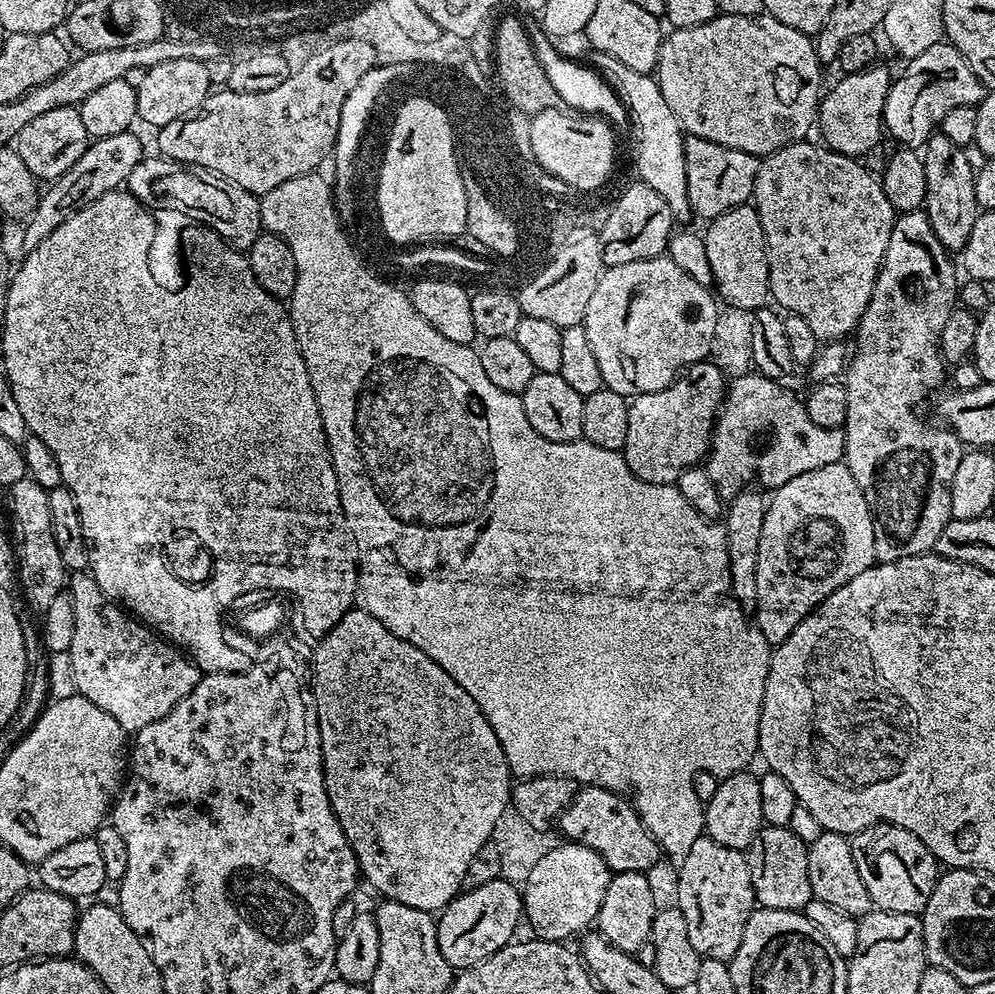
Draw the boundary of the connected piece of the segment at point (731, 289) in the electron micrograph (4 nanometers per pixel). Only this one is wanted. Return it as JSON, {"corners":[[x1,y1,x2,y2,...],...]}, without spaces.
{"corners":[[751,203,740,204,736,208,731,208,726,214,719,216,717,220,711,221,707,228,708,232,703,233,706,258,710,258,710,270,712,271,714,288,718,296,718,291,720,291,721,297,719,296,719,299,725,305,738,308,755,310,765,307,770,300,768,291,768,248,764,245,762,222,758,218,755,207]]}

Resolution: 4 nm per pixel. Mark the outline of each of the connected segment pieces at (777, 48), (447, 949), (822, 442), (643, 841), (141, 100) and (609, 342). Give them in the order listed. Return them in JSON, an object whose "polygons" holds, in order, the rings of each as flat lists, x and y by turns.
{"polygons":[[[717,14,706,26,690,26,669,31,663,37,660,45,660,63,657,64,655,75,660,82,662,95,666,102,670,102,670,110,680,120,680,126,685,133,693,136,701,136,710,142,718,142,722,146,730,146,734,150,749,152,751,156,763,158,770,152,776,152,788,144,794,144,805,139,804,136,812,128,812,123,817,123,818,109,822,103,822,91,820,92,820,71,822,65,816,57,813,41,803,36,798,30,778,22,773,16,761,14,758,16,721,16]],[[506,878,487,882,478,889,461,891,443,908,436,920,438,946,453,969,469,968,471,964,490,958,502,946,513,943,516,927,522,924,524,904,522,892]],[[759,374,737,375,727,385,726,395,716,417,716,426,712,429,712,446,706,457,710,481,714,482,724,502,731,502,739,492,751,489,753,485,764,490,775,490,798,474,843,461,843,431,839,428,814,426,814,422,810,422,810,414,806,414,804,409,804,400,784,387,788,386]],[[591,786,581,787,570,802,570,806,560,815,559,828,565,841,581,843,582,846,597,851,613,873,648,874,651,873,651,868,662,860,662,853,656,844,656,839,646,830,642,818,632,807,631,799,625,798,618,792]],[[185,54,153,63,148,69,143,85,136,89,137,117,141,121,153,124,153,129,165,128,170,122,174,122,174,118,187,118,197,110,203,109,204,99,210,94,213,85,210,82,207,63,203,59,191,60,190,56]],[[667,255,655,256,652,260,642,262,626,262,626,266,605,267,603,274,600,275,598,287,594,289,594,295,590,298,590,306,586,306,586,318,583,326,586,330,586,338,590,338,590,347,594,349,594,358,598,361,598,366,602,370,604,387,622,394,625,398,650,394,654,390,662,390,670,386,672,381,683,373,684,369,690,364,698,364,709,359,712,350,712,339,714,338,715,316,718,311,717,301,713,293,705,285,694,282,690,274,685,274,674,262,668,259]]]}

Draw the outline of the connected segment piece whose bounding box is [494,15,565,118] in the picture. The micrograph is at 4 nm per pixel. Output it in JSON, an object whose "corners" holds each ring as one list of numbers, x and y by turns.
{"corners":[[519,15,508,16,504,21,501,19,497,23,494,59,495,75,500,76,499,91,527,117,537,116,542,110,565,107,558,91,554,90,553,83,546,76,546,72,542,70,542,65,538,62,534,46,528,37,527,30,523,28,523,22]]}

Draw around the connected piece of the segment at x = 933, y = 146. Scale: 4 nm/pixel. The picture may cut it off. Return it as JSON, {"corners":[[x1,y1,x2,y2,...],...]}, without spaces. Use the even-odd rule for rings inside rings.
{"corners":[[938,130,933,131,923,141,923,144,925,149,923,148,922,159,926,170,926,198,924,199,923,211,927,212,930,218,930,226,934,226,934,234,938,234,938,242,942,242,942,246,949,250,961,250,966,246,978,215,974,164,972,168,967,154,964,153,967,151,961,145,950,142,950,138,946,138,946,134,942,134]]}

